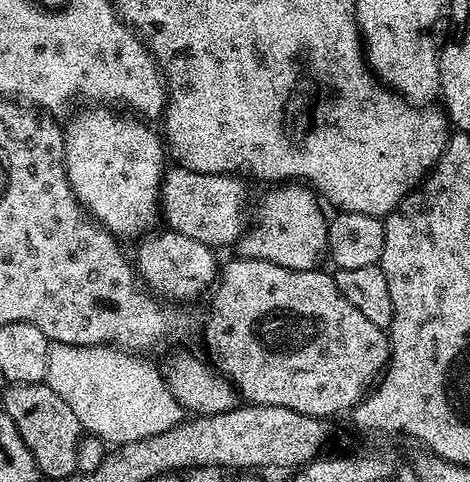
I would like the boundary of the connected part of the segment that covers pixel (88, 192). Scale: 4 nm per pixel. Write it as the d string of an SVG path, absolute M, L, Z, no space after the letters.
M88 106L64 128L64 165L70 186L85 212L113 237L143 237L158 224L160 211L160 181L164 179L166 144L161 133L151 123L135 114L125 114L108 106Z

